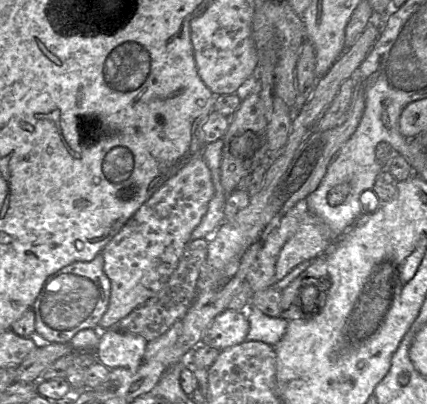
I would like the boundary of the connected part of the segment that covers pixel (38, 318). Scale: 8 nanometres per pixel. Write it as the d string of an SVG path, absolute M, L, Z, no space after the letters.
M101 254L89 262L74 262L49 276L33 303L35 336L41 343L70 343L75 334L84 329L99 329L99 322L106 312L111 295L111 282L104 272Z

